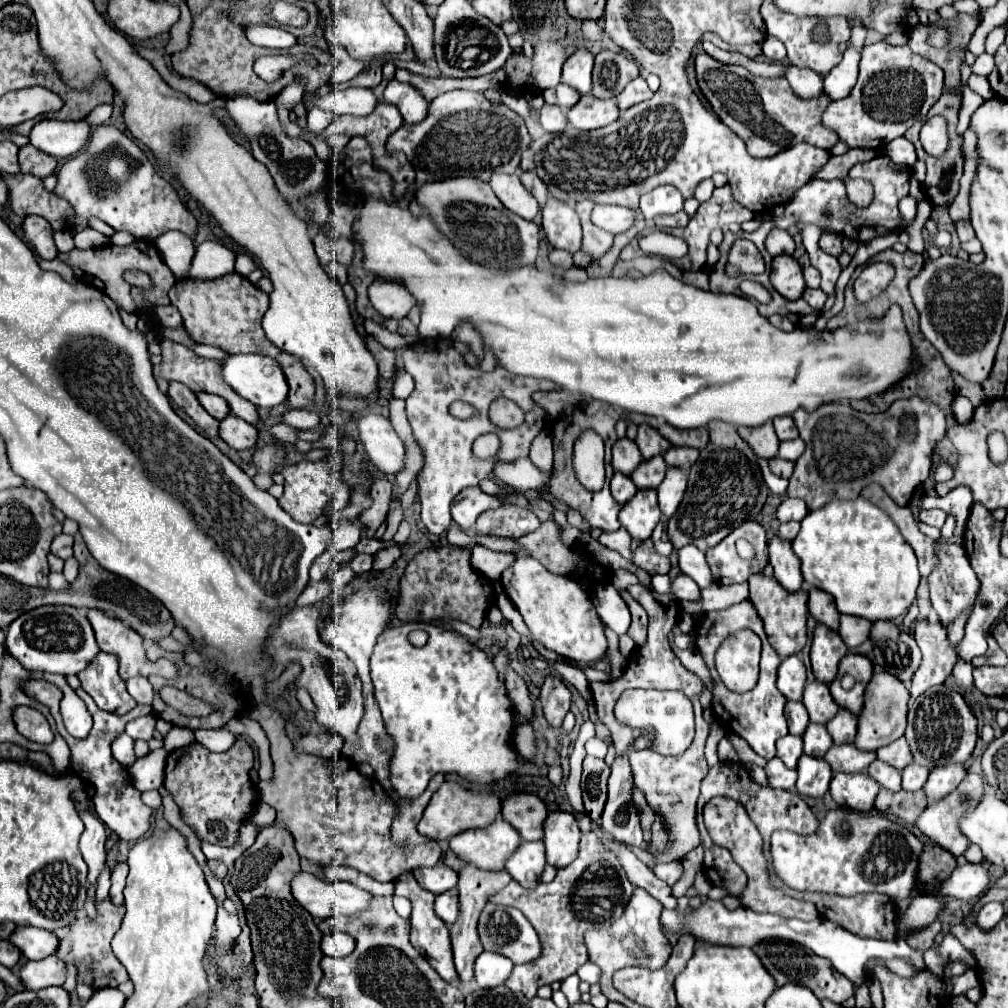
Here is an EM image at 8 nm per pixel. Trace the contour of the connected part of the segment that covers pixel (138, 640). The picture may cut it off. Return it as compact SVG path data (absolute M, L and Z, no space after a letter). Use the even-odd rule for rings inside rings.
M88 610L88 620L94 628L94 634L96 634L96 640L98 640L98 646L100 650L104 652L114 652L118 656L119 661L119 674L122 680L128 680L132 676L150 676L159 675L166 679L176 679L178 677L178 668L172 661L166 658L160 658L157 662L150 662L146 658L146 646L144 646L144 638L134 632L132 628L124 626L122 620L118 618L108 618L102 610Z

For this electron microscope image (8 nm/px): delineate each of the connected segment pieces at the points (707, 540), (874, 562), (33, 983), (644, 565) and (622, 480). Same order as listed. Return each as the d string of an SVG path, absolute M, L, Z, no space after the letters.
M714 420L708 424L708 430L710 442L690 470L686 496L682 498L678 512L666 524L666 532L674 548L694 544L704 552L708 546L724 540L742 522L756 520L768 496L756 454L738 436L736 428L732 424Z
M862 496L858 500L840 500L840 502L832 500L820 510L808 512L808 516L800 522L800 526L802 528L798 536L792 540L792 550L802 560L804 580L832 594L840 614L860 616L870 622L896 620L898 616L906 614L906 610L914 604L916 590L920 584L916 554L906 544L904 536L898 532L892 518L878 506L864 500Z
M58 956L40 962L28 962L20 970L26 990L40 990L46 986L62 986L66 980L66 964Z
M646 540L646 542L642 542L642 544L638 546L638 550L636 550L634 556L632 556L632 562L634 562L638 568L646 570L650 576L654 576L654 574L668 574L668 570L670 570L670 560L664 558L664 556L660 556L660 554L654 550L652 540Z
M620 472L614 474L610 488L612 488L612 496L614 496L614 500L616 500L618 504L626 504L626 502L636 494L636 490L638 490L638 488L632 484L630 476L620 474Z

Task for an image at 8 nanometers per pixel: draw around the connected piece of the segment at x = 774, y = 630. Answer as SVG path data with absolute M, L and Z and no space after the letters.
M756 574L750 576L748 582L750 582L748 600L756 608L756 614L760 616L760 620L764 622L764 630L766 630L766 636L768 636L768 642L772 644L772 648L778 652L778 656L782 660L792 654L798 654L808 642L808 634L806 634L808 592L804 592L804 590L788 592L780 584L776 584L774 578L764 578L764 576L756 576Z

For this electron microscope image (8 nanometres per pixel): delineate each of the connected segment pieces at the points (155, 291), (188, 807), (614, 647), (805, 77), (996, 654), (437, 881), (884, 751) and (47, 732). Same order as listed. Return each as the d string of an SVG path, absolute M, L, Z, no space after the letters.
M134 240L130 246L124 246L124 248L114 246L114 244L106 244L102 248L90 248L90 250L78 250L78 248L74 248L68 254L60 254L58 258L62 262L66 262L74 270L78 282L94 286L94 288L106 292L126 312L136 312L136 304L134 304L132 296L130 296L130 284L124 280L124 272L126 270L142 270L142 272L150 274L150 278L154 282L154 288L144 290L144 296L148 298L148 302L152 302L154 306L170 304L168 290L174 286L176 278L172 276L170 268L166 268L166 264L164 264L158 248L150 240L148 242L146 240Z
M242 738L220 754L210 752L202 744L194 742L168 754L164 786L174 796L174 802L182 808L182 818L188 826L192 826L208 842L229 847L236 842L240 826L254 814L258 804L256 786L248 776L252 764L252 748Z
M606 624L604 626L604 634L608 638L608 658L610 658L610 672L614 676L614 680L622 674L622 668L626 664L626 658L618 652L618 636L614 632L610 632L610 628Z
M788 64L786 66L786 80L790 82L790 86L798 98L812 100L822 94L822 78L814 70Z
M990 632L986 634L986 642L988 642L988 652L986 652L986 654L982 654L982 656L976 656L976 658L972 660L972 666L978 666L978 664L998 666L1000 662L1004 662L1004 664L1006 664L1006 654L998 648L998 644L996 644L996 640L994 640L994 636L992 636Z
M436 864L432 868L416 868L412 874L416 882L432 894L448 892L458 884L458 874L444 864Z
M898 738L896 742L884 746L878 750L878 758L890 766L894 766L896 770L906 768L912 762L912 754L910 754L910 746L906 744L906 738Z
M34 708L30 710L14 710L14 722L16 728L22 736L26 736L28 740L40 742L40 744L50 744L54 740L54 734L48 726L48 720Z

